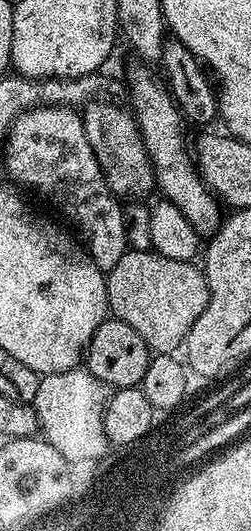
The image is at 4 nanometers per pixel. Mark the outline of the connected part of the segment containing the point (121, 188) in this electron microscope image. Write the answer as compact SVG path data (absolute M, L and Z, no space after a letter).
M93 99L83 106L82 116L84 118L84 130L86 139L90 143L90 151L94 151L94 159L98 159L98 167L102 167L106 183L110 191L115 193L117 198L132 197L128 199L140 199L143 193L148 193L154 189L154 170L152 160L148 157L147 149L143 145L143 137L136 119L127 108L119 109L112 101L105 99Z

